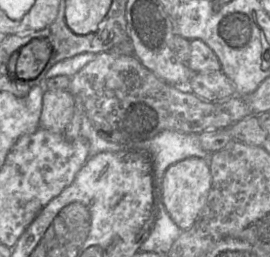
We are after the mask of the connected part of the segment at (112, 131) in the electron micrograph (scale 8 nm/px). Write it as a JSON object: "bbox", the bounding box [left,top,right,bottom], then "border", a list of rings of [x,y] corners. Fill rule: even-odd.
{"bbox":[68,51,253,144],"border":[[[108,51],[97,54],[93,61],[70,78],[68,90],[75,97],[75,102],[76,99],[80,99],[84,113],[98,135],[107,141],[119,144],[144,141],[165,130],[200,134],[206,130],[229,128],[234,123],[253,115],[244,99],[238,95],[224,101],[207,102],[188,89],[175,88],[159,79],[134,54],[126,55]]]}

